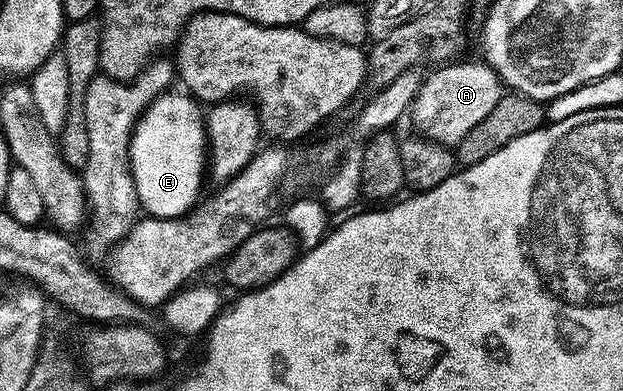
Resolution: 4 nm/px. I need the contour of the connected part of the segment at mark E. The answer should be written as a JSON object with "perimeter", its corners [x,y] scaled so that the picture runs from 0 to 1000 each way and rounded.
{"perimeter":[[[265,238],[236,274],[209,368],[209,430],[226,535],[244,558],[295,558],[326,504],[324,453],[334,445],[334,312],[326,274],[292,240]]]}

